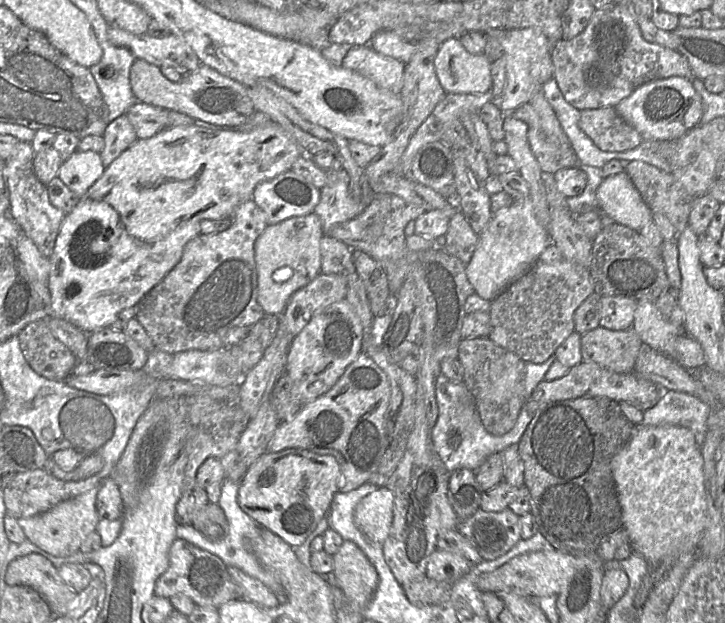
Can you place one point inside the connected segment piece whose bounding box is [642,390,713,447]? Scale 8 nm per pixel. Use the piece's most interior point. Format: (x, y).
(678, 408)

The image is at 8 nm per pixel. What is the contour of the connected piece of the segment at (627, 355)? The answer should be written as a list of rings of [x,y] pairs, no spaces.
[[[598,327],[581,335],[581,355],[583,361],[596,363],[610,371],[622,374],[631,373],[634,371],[635,362],[643,344],[632,328],[615,331]]]

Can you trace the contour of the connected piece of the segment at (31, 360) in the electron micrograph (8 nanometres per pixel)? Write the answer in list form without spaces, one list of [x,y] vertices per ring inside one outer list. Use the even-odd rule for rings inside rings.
[[[45,319],[29,323],[17,338],[29,366],[45,378],[65,380],[78,362],[71,350],[53,335]]]

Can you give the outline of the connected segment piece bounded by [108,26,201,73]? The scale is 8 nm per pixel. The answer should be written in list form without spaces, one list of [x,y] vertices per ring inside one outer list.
[[[109,26],[108,37],[116,47],[128,49],[137,59],[158,66],[184,67],[189,73],[196,71],[201,62],[192,47],[186,42],[181,34],[170,33],[164,37],[152,37],[146,33],[136,35],[115,26]]]

